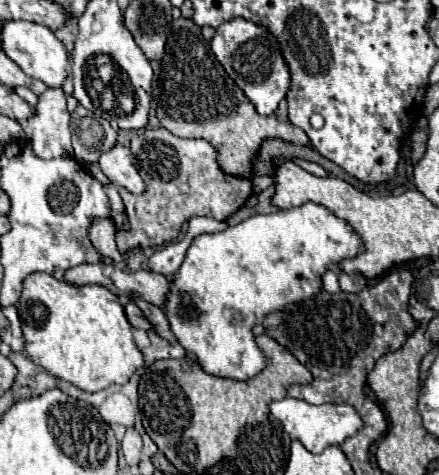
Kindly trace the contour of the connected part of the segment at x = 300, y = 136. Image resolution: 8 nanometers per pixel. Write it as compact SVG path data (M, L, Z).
M189 18L173 22L155 80L155 106L157 120L163 128L179 138L203 138L213 144L213 148L217 148L219 168L233 176L251 174L251 158L265 138L281 138L291 144L309 142L307 134L289 122L285 106L273 116L259 116L255 112L255 106L227 76L209 44L201 38L201 28Z

